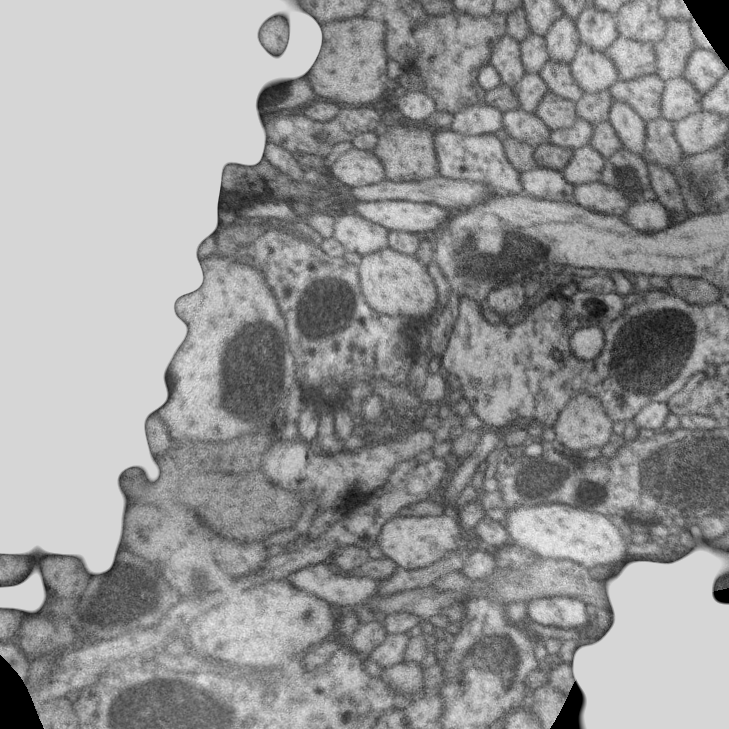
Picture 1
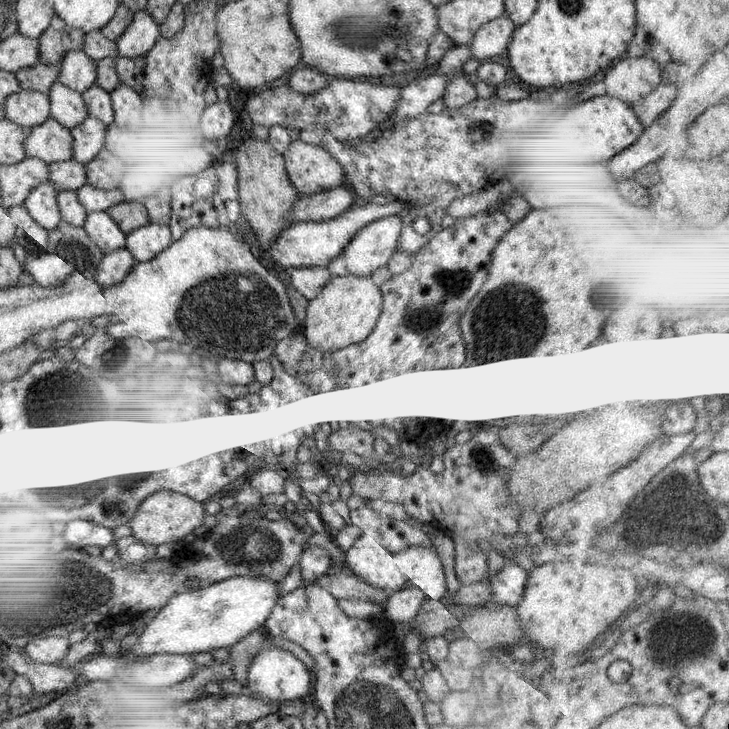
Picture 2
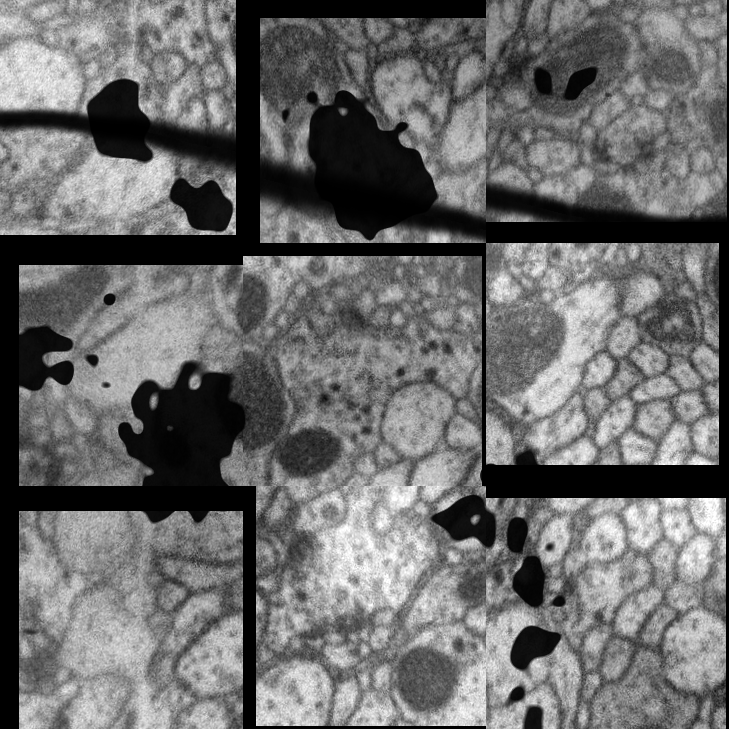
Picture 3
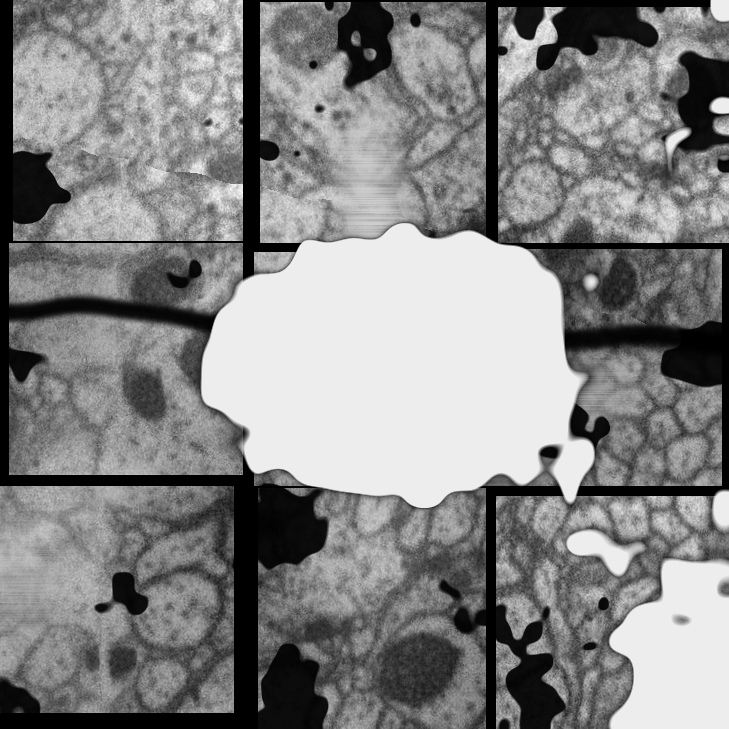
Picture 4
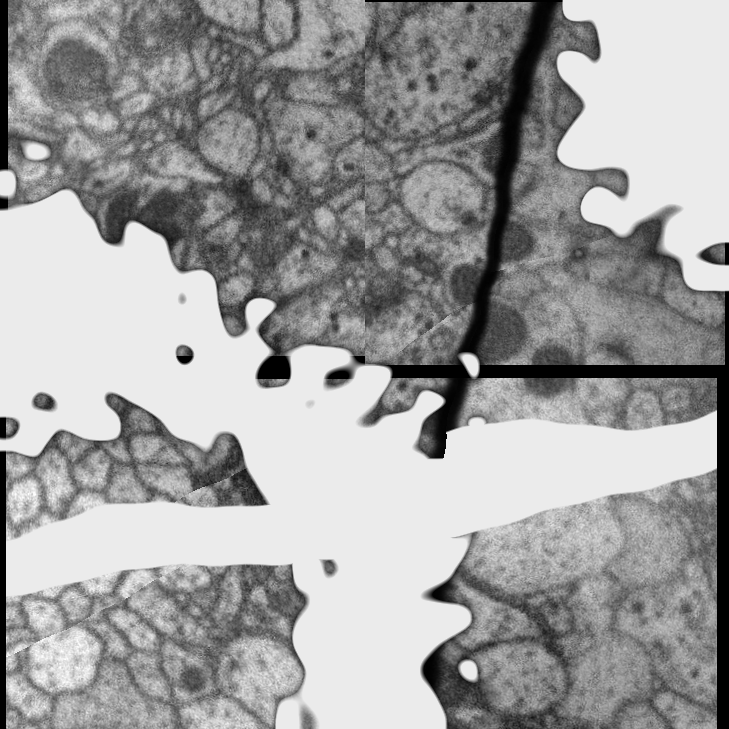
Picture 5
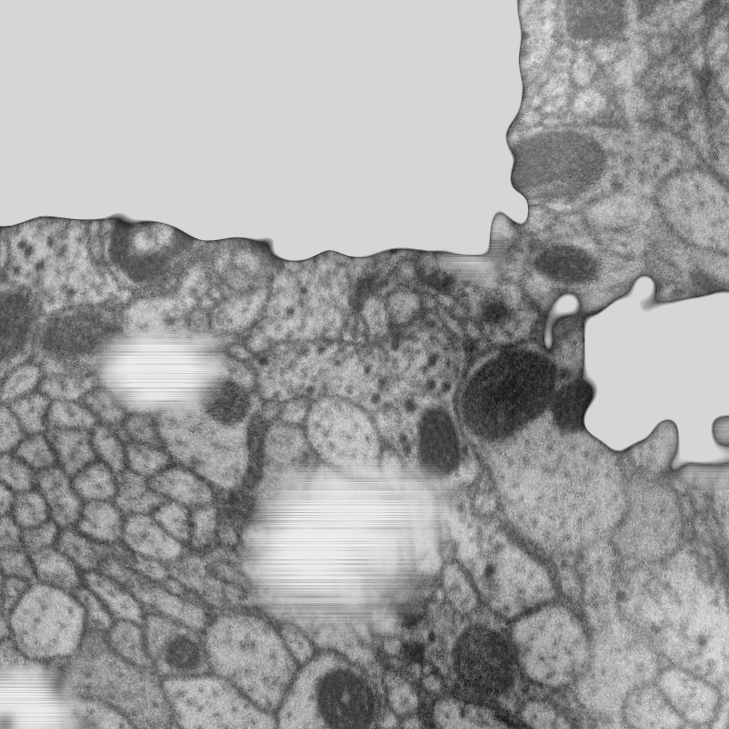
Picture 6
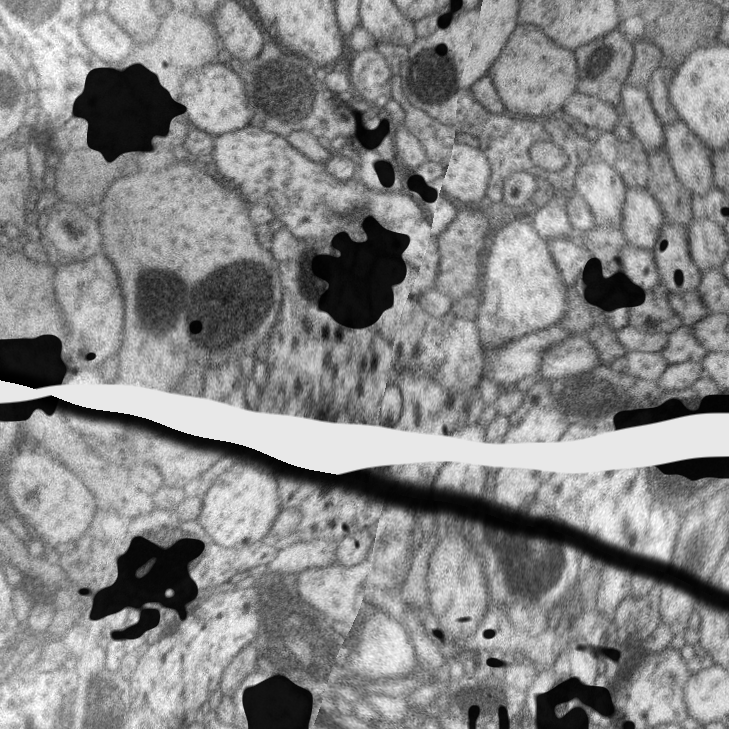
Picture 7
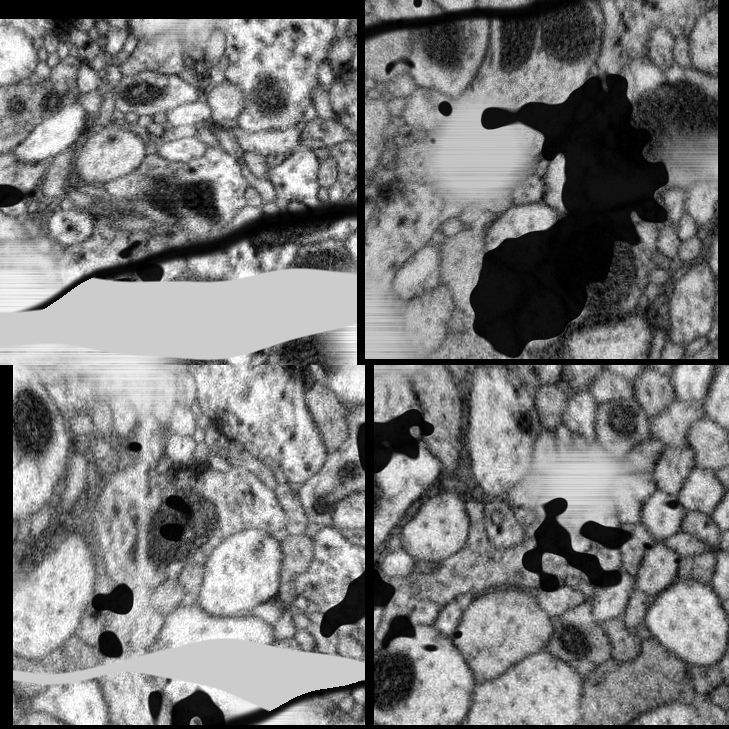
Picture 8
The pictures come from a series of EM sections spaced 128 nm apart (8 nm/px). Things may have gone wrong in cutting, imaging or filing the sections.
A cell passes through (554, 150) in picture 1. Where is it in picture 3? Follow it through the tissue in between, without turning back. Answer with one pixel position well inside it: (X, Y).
(626, 377)

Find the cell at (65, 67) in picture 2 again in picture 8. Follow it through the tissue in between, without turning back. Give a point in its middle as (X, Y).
(660, 567)

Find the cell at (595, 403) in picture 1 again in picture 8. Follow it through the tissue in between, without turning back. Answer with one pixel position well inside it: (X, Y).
(110, 155)

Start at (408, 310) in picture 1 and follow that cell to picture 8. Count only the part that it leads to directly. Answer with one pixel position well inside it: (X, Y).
(386, 410)

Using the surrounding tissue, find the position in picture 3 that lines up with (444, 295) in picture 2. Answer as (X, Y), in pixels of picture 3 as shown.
(316, 435)

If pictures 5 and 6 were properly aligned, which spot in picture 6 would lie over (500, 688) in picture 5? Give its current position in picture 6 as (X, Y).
(526, 661)

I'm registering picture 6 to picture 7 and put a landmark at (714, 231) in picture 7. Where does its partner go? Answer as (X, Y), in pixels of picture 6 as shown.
(38, 520)

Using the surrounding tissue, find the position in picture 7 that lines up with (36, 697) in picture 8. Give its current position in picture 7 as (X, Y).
(40, 418)

